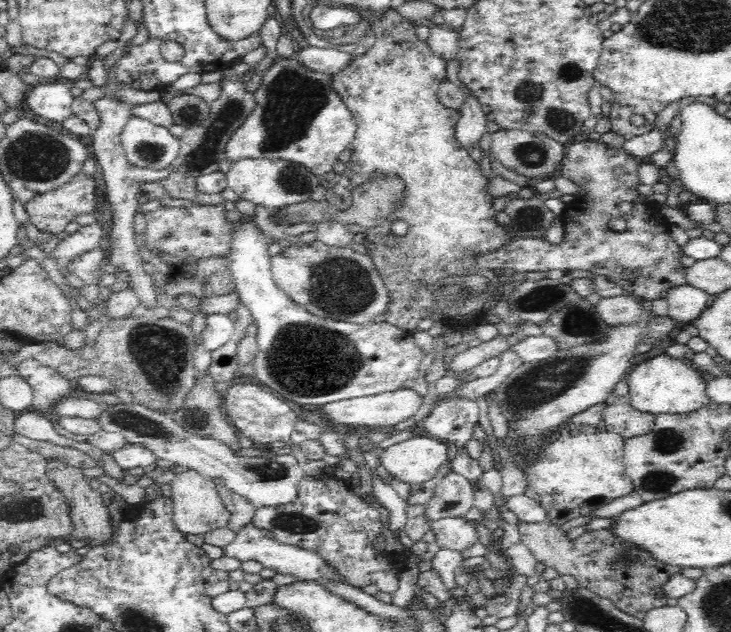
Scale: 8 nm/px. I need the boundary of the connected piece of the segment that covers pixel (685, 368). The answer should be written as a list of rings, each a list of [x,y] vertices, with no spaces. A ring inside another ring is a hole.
[[[667,354],[657,355],[635,366],[627,376],[631,406],[644,414],[661,417],[662,414],[686,417],[710,406],[707,381],[681,359],[673,359]]]

